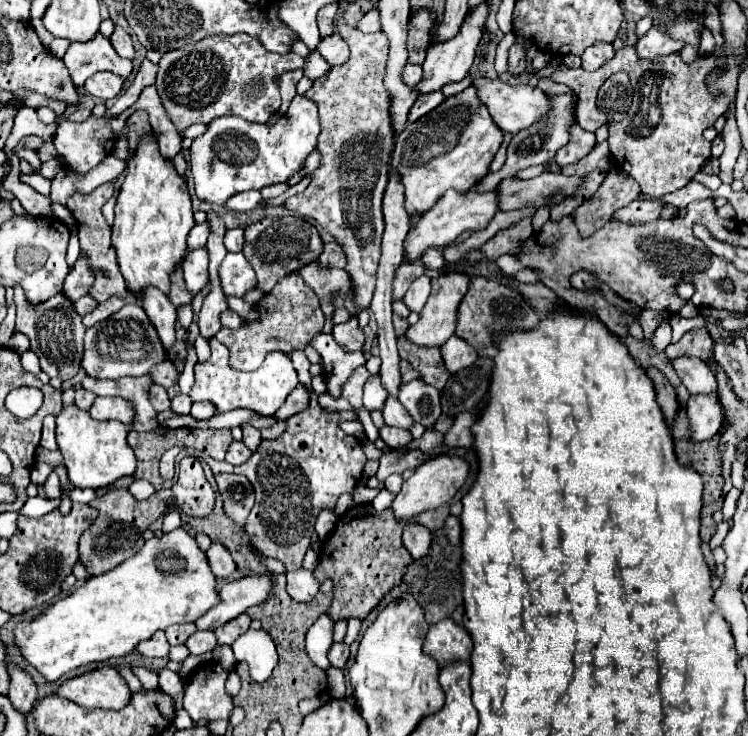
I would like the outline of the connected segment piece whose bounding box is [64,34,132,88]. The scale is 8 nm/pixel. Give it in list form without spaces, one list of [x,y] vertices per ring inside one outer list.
[[[96,34],[94,40],[84,44],[72,42],[64,56],[64,64],[76,88],[82,88],[84,82],[98,70],[114,72],[122,80],[128,80],[128,76],[132,74],[132,62],[126,58],[120,58],[114,52],[110,40],[102,38],[100,34]]]

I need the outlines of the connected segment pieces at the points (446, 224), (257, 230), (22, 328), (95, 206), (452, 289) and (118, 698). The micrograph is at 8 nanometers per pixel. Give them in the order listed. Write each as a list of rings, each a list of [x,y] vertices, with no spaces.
[[[446,190],[442,198],[420,216],[414,228],[410,228],[406,242],[404,242],[404,262],[416,262],[426,250],[430,248],[442,248],[454,238],[458,238],[464,230],[482,230],[492,216],[498,212],[498,196],[492,192],[478,194],[476,190],[470,190],[470,194],[456,194],[456,190]]]
[[[298,216],[262,218],[244,230],[244,238],[246,244],[242,252],[256,272],[256,290],[264,294],[274,288],[278,278],[298,272],[304,264],[318,258],[318,254],[322,254],[324,248],[324,242],[320,240],[316,228]]]
[[[14,286],[14,302],[18,308],[16,332],[22,332],[28,336],[30,350],[40,358],[42,372],[46,372],[50,378],[72,380],[80,370],[82,340],[86,332],[82,318],[74,312],[74,304],[64,294],[56,294],[54,298],[32,306],[24,298],[24,290],[20,286]]]
[[[104,184],[96,190],[92,190],[90,194],[72,194],[68,200],[66,200],[66,206],[68,210],[74,214],[76,222],[78,222],[78,238],[80,238],[80,254],[86,254],[88,258],[88,266],[90,270],[94,272],[94,284],[92,288],[88,290],[88,294],[96,300],[96,302],[104,302],[112,296],[118,296],[118,298],[126,298],[128,296],[128,290],[126,290],[126,284],[124,284],[124,278],[118,270],[118,262],[116,262],[116,250],[110,242],[110,226],[106,224],[100,208],[102,204],[112,196],[114,188],[112,184]]]
[[[446,272],[444,276],[432,280],[432,292],[426,302],[426,306],[420,312],[420,320],[410,325],[405,337],[410,342],[425,347],[441,347],[453,334],[458,316],[458,304],[462,302],[464,294],[468,290],[468,276],[464,272]]]
[[[102,666],[64,682],[58,688],[58,696],[82,708],[120,710],[130,702],[132,692],[116,668]]]

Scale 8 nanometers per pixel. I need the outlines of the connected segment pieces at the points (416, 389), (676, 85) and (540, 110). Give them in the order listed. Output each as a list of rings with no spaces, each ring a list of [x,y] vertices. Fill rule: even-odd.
[[[422,380],[404,384],[398,392],[398,400],[408,410],[412,420],[422,426],[434,424],[440,416],[440,392]]]
[[[624,46],[606,66],[596,72],[562,66],[552,74],[552,80],[568,86],[578,94],[576,121],[584,130],[594,132],[607,123],[606,126],[610,130],[608,146],[616,166],[620,166],[626,174],[632,174],[644,194],[660,198],[686,186],[712,154],[712,144],[702,138],[702,132],[714,126],[716,118],[728,110],[730,98],[726,98],[726,94],[710,94],[706,78],[712,72],[722,72],[724,68],[726,54],[722,54],[720,48],[714,48],[708,56],[700,56],[694,62],[684,62],[678,52],[666,58],[644,60],[638,58],[634,46]],[[615,72],[626,72],[634,86],[632,110],[626,114],[624,122],[618,124],[610,122],[596,105],[599,88],[604,84],[604,80]]]
[[[472,78],[472,86],[476,88],[480,102],[488,108],[496,126],[510,134],[518,134],[520,130],[532,126],[536,120],[544,118],[550,112],[548,96],[536,86],[526,86],[526,84],[512,86],[502,80],[490,80],[490,78]]]

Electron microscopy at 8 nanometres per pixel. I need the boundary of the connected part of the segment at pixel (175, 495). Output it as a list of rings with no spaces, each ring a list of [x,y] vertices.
[[[186,456],[180,462],[178,482],[172,488],[158,490],[150,498],[140,500],[140,502],[128,490],[110,490],[102,498],[92,500],[90,506],[94,510],[98,510],[98,518],[80,536],[78,552],[80,552],[80,562],[84,564],[86,572],[90,576],[98,576],[98,574],[104,574],[104,572],[112,570],[114,566],[118,566],[126,558],[134,556],[144,544],[144,538],[142,538],[144,530],[150,526],[150,522],[154,522],[162,514],[166,514],[170,510],[178,510],[178,512],[184,512],[188,516],[206,516],[206,514],[210,514],[212,508],[214,508],[214,490],[210,488],[208,480],[204,478],[204,470],[202,470],[200,462],[196,458]]]

